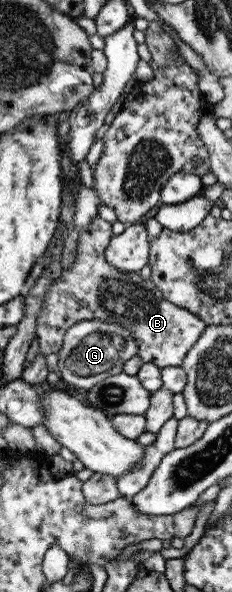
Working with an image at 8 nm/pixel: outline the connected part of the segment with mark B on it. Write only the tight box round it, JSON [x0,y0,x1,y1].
[25,216,205,369]

